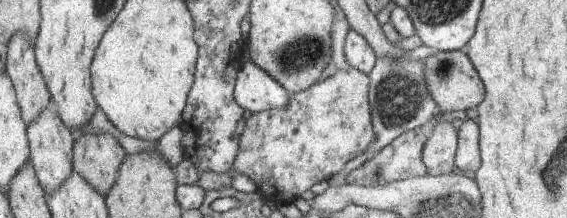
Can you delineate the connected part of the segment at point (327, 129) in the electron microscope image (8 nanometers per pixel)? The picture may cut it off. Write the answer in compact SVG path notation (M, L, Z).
M335 18L331 28L331 58L336 72L332 76L292 95L285 108L246 116L234 170L253 179L259 186L259 194L267 200L279 200L285 194L285 202L293 202L317 182L339 174L375 142L369 75L350 66L344 54L344 40L350 28L346 18Z

